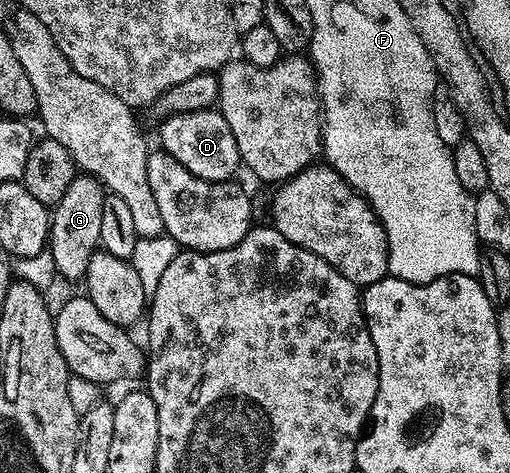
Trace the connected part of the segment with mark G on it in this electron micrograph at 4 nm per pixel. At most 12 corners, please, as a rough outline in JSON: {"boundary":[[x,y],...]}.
{"boundary":[[77,176],[50,210],[46,250],[61,279],[87,275],[105,189]]}

